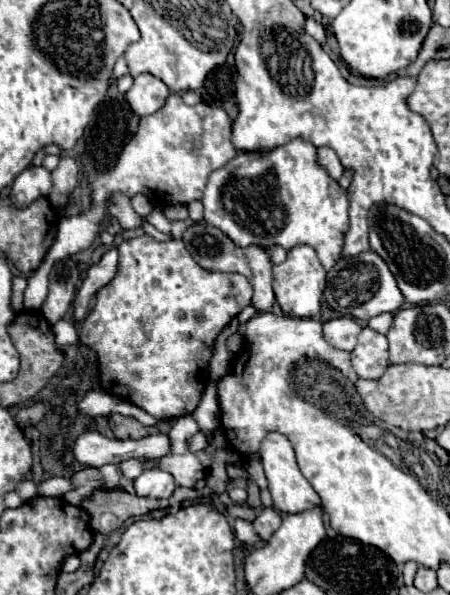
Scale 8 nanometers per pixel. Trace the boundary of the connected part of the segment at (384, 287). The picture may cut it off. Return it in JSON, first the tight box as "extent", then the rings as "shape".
{"extent":[323,250,405,320],"shape":[[[371,250],[349,258],[345,266],[343,266],[343,260],[339,260],[327,272],[327,288],[325,288],[323,296],[333,310],[347,314],[347,316],[353,316],[353,318],[359,318],[359,320],[369,320],[369,318],[383,314],[383,312],[393,314],[405,302],[387,264],[383,262],[383,258],[379,254],[375,254]]]}

